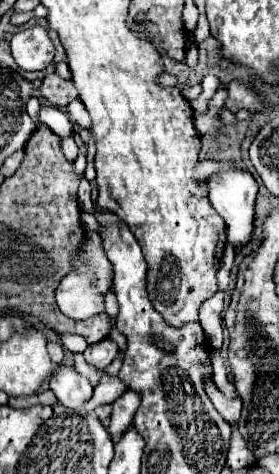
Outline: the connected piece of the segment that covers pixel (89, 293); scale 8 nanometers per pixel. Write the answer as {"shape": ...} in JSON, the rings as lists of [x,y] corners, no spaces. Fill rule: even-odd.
{"shape":[[[87,231],[87,239],[83,243],[83,261],[87,265],[81,265],[79,261],[73,263],[73,271],[59,283],[55,297],[57,297],[57,305],[59,309],[71,317],[71,319],[87,319],[91,315],[97,315],[105,309],[103,305],[103,295],[111,289],[111,281],[113,281],[113,267],[109,265],[109,259],[105,255],[103,243],[101,243],[101,235]]]}

